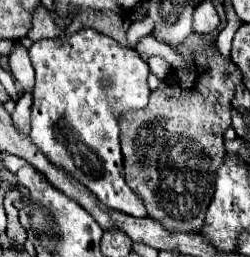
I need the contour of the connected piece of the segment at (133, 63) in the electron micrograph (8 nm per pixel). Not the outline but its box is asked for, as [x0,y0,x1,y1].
[29,28,151,218]

